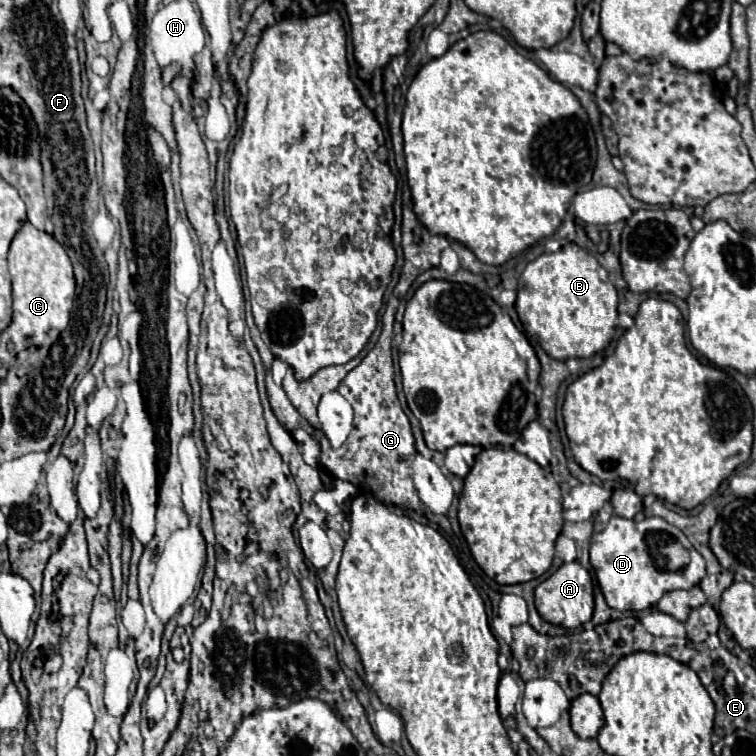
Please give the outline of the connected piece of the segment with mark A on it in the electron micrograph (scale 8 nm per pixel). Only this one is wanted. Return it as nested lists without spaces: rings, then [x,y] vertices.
[[[579,562],[563,564],[547,580],[543,580],[535,588],[535,606],[537,606],[537,612],[543,620],[557,624],[557,626],[563,626],[563,628],[577,628],[577,626],[589,622],[591,616],[593,616],[591,574]]]

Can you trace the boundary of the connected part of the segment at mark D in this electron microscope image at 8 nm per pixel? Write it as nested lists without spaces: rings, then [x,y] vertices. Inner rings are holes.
[[[613,516],[607,528],[599,534],[593,534],[589,558],[595,570],[597,584],[605,596],[605,602],[613,610],[645,610],[659,602],[665,592],[679,590],[679,588],[693,588],[705,576],[705,560],[701,554],[691,552],[693,546],[689,544],[687,536],[669,524],[667,520],[653,516],[653,518],[635,518],[627,520],[621,516]],[[681,546],[687,554],[683,564],[675,560],[675,548]]]

